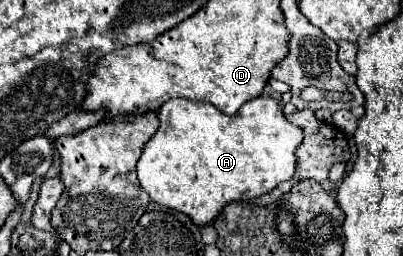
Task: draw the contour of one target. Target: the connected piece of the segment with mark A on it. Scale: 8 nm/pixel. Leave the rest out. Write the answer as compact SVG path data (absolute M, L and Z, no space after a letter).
M272 97L250 99L234 115L224 115L204 101L170 99L158 109L158 119L160 127L146 143L136 165L140 185L154 203L186 213L198 227L214 223L228 203L252 201L290 179L296 171L296 149L302 143L302 129L286 121Z

